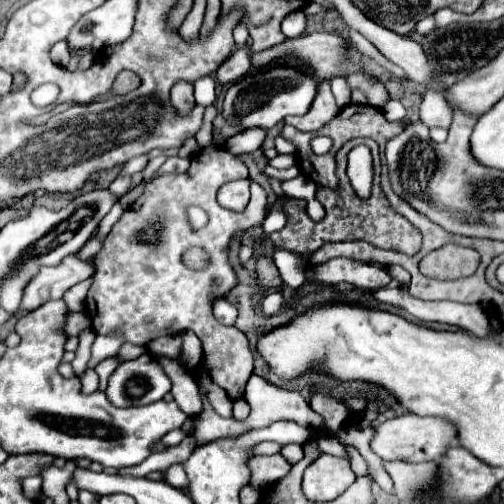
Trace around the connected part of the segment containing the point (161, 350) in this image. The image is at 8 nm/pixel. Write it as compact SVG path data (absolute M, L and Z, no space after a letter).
M181 335L165 336L154 340L154 342L150 342L148 350L154 352L154 354L160 354L160 356L178 358L178 354L180 354L180 346L182 346Z

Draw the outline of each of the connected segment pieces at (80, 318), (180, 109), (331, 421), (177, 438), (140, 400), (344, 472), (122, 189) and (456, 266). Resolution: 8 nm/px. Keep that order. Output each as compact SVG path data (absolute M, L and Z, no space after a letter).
M68 312L66 320L68 322L64 324L64 332L68 336L78 336L80 330L84 330L84 328L90 326L90 318L84 312Z
M176 82L170 92L170 104L176 110L176 114L186 116L196 106L194 96L192 96L192 84L190 82Z
M316 392L310 400L310 406L314 408L314 412L318 412L324 422L326 422L326 432L334 432L338 428L342 428L342 424L346 422L350 410L338 402L336 398L328 396L328 394L322 394L322 392Z
M172 430L172 432L168 432L168 434L164 434L162 438L160 438L160 442L166 446L166 448L170 448L170 446L176 446L176 444L180 444L182 440L184 440L184 432L182 430Z
M150 354L122 362L108 380L106 396L114 406L146 406L162 400L172 384L162 364Z
M320 454L312 466L306 468L302 490L312 502L330 502L338 498L354 480L356 474L350 470L348 460Z
M126 176L126 178L116 178L112 184L110 184L110 192L114 194L114 196L124 196L128 190L132 188L132 180L130 180L130 176Z
M450 244L426 254L420 262L420 272L428 278L450 280L450 266L452 266L452 280L454 280L460 276L474 274L474 270L478 268L478 260L480 258L476 250Z

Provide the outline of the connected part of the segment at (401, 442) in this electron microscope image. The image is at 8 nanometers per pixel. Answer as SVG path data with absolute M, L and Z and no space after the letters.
M400 414L374 426L376 434L370 442L374 454L382 460L404 460L404 462L432 462L438 460L446 448L456 440L454 426L442 418L420 418L414 414Z

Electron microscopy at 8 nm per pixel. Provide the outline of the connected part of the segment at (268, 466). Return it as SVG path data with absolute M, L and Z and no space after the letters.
M254 456L248 462L248 468L252 472L252 480L250 484L254 488L268 488L270 484L274 484L278 478L284 478L290 472L290 464L280 456Z

